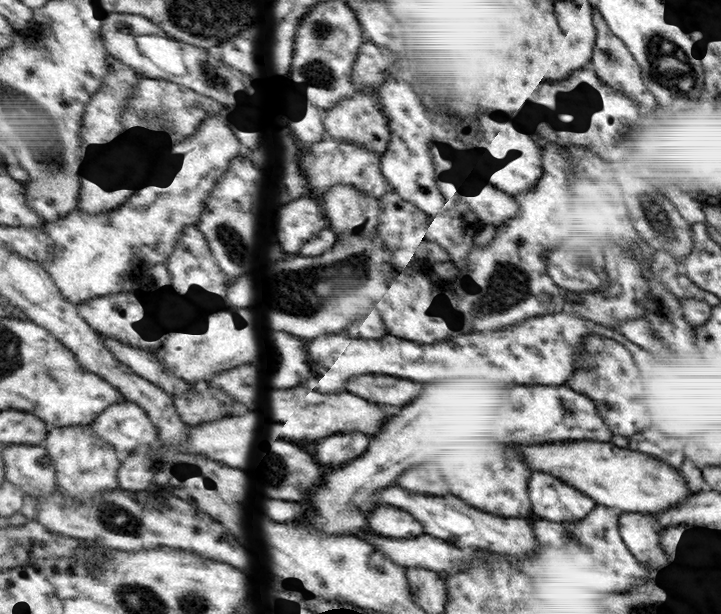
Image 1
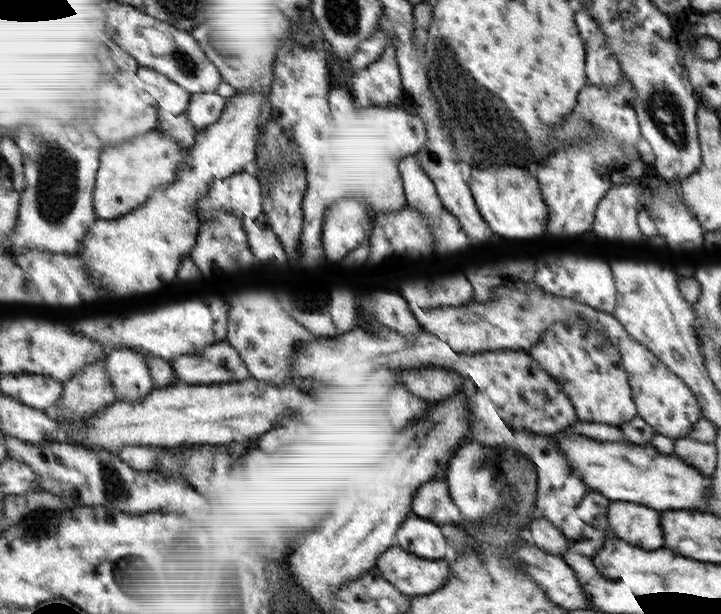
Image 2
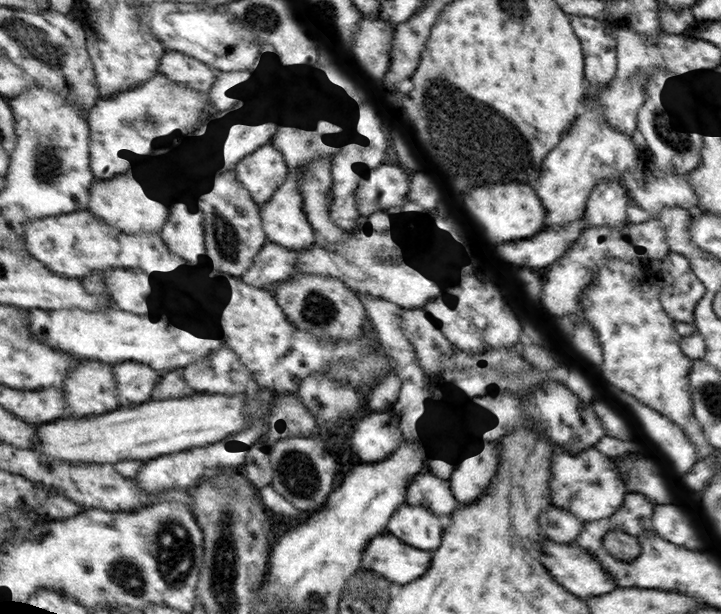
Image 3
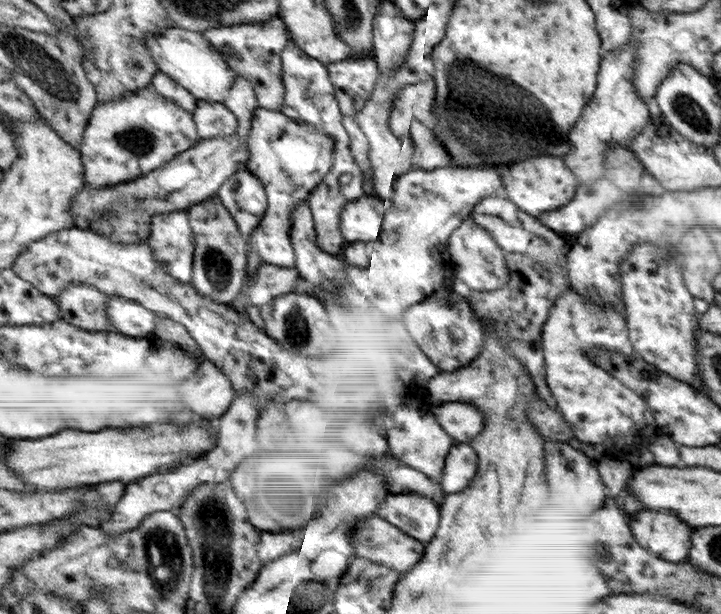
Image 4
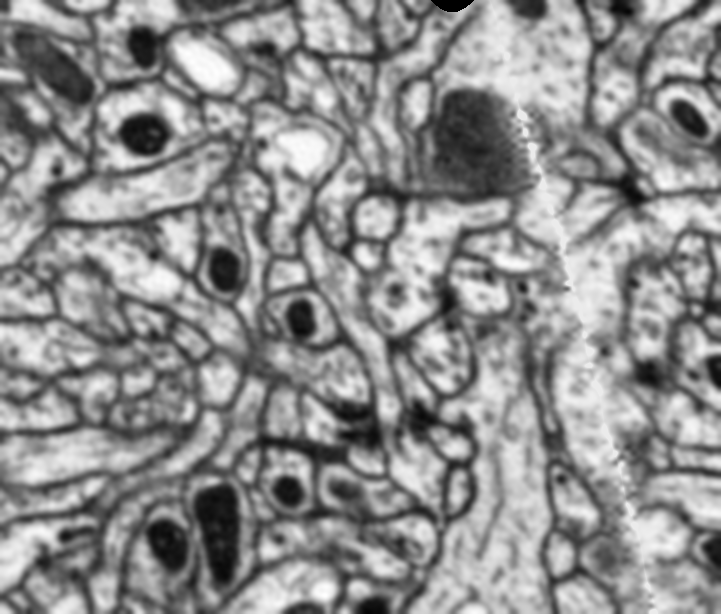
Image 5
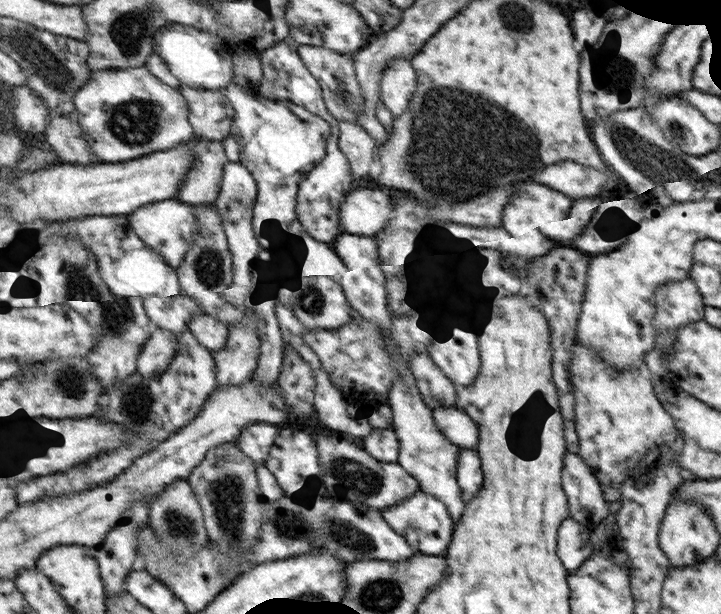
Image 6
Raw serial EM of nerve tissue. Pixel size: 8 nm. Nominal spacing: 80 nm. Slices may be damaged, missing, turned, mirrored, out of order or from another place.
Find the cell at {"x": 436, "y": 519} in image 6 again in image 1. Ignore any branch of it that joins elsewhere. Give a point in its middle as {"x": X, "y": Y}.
{"x": 392, "y": 522}

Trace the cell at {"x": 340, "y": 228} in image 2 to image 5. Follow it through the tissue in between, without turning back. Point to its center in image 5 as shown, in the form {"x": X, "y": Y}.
{"x": 376, "y": 218}

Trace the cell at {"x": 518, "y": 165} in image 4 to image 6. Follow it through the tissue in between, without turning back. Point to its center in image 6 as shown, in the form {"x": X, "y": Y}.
{"x": 534, "y": 215}

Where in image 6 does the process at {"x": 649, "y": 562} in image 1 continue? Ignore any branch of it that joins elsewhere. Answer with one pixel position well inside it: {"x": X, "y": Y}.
{"x": 686, "y": 536}

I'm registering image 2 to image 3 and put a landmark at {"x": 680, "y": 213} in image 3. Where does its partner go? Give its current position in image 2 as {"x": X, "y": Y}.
{"x": 685, "y": 222}

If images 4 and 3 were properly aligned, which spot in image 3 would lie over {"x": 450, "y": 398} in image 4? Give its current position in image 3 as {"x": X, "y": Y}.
{"x": 474, "y": 392}

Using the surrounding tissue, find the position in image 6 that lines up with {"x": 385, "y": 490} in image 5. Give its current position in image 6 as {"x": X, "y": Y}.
{"x": 396, "y": 477}

